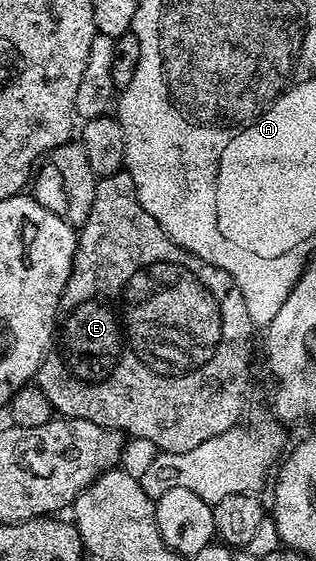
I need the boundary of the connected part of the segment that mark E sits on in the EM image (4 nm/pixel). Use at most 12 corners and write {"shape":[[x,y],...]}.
{"shape":[[124,168],[98,178],[37,386],[188,452],[256,327]]}

